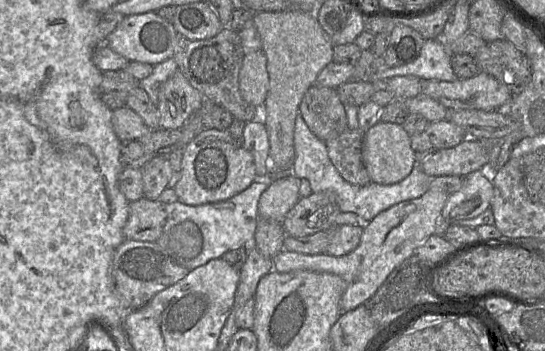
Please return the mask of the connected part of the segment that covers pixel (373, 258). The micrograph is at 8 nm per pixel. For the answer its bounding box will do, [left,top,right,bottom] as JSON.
[272,189,449,313]

